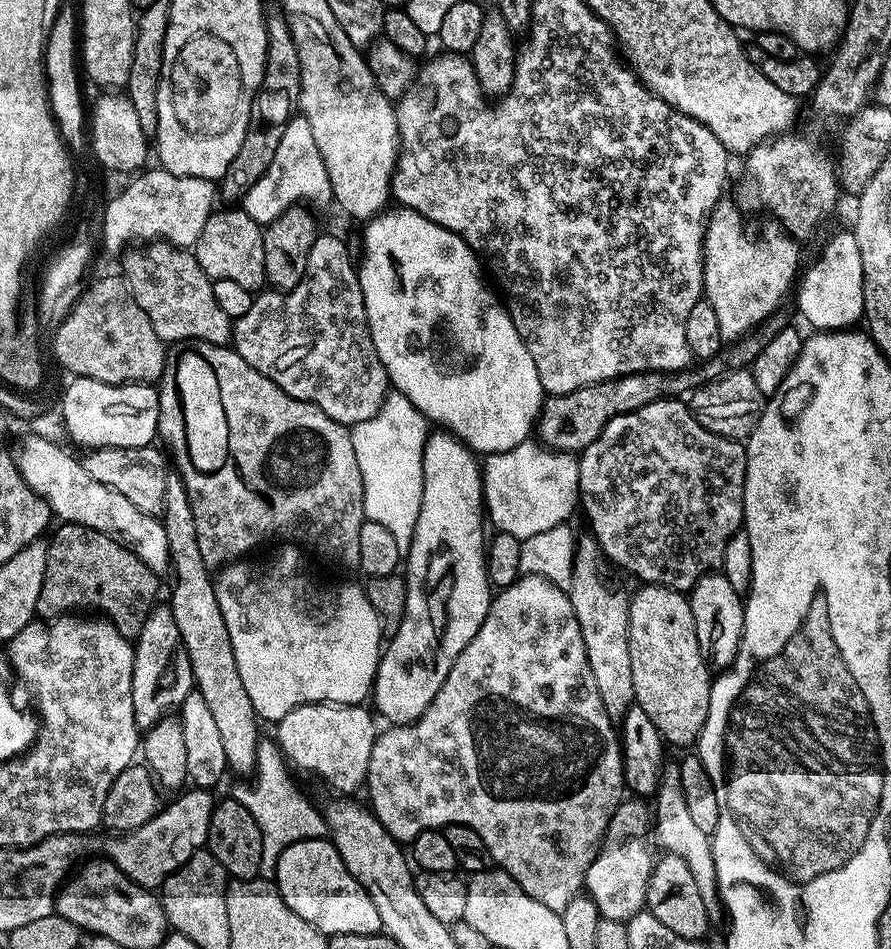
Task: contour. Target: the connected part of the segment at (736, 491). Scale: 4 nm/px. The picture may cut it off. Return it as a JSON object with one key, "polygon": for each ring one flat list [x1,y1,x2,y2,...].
{"polygon":[[665,398,656,400,652,404,642,406,633,412,622,414,614,418,602,430,602,434,589,448,579,453,580,487,579,503,584,504,584,512,592,523,591,535,600,543,600,549,605,557,612,560,624,572,637,576,644,584,660,584,663,588,672,588,675,592,691,593,693,586,704,576,715,573,724,567,724,555,730,538,741,531,744,523,744,483,746,482,746,458,748,457,745,445,738,440,727,440,725,436,714,434,701,426,692,413,691,407,683,399]]}

